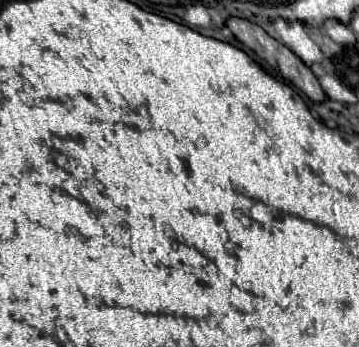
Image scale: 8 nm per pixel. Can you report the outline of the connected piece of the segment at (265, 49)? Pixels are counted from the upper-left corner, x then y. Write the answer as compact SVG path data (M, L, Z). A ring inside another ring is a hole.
M228 17L228 19L226 19L226 27L234 33L234 37L236 37L240 43L244 43L244 45L250 47L258 57L262 57L266 63L270 63L284 79L288 79L290 83L294 83L294 85L296 85L300 91L304 91L312 101L324 101L324 99L326 99L326 93L322 91L322 87L320 87L316 75L310 71L310 67L308 67L302 59L298 59L298 55L294 55L286 45L282 45L282 43L278 43L274 37L270 37L260 25L252 23L252 21L248 21L248 19L242 19L242 17Z

